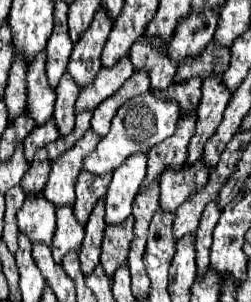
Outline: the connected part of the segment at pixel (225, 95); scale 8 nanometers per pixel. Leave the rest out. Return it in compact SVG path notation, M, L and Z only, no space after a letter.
M221 76L205 78L201 90L203 90L203 98L197 108L197 130L189 142L189 156L187 156L189 164L193 164L193 162L197 162L197 158L201 158L205 142L209 136L213 136L213 132L221 124L223 110L231 98L231 92L223 86Z

